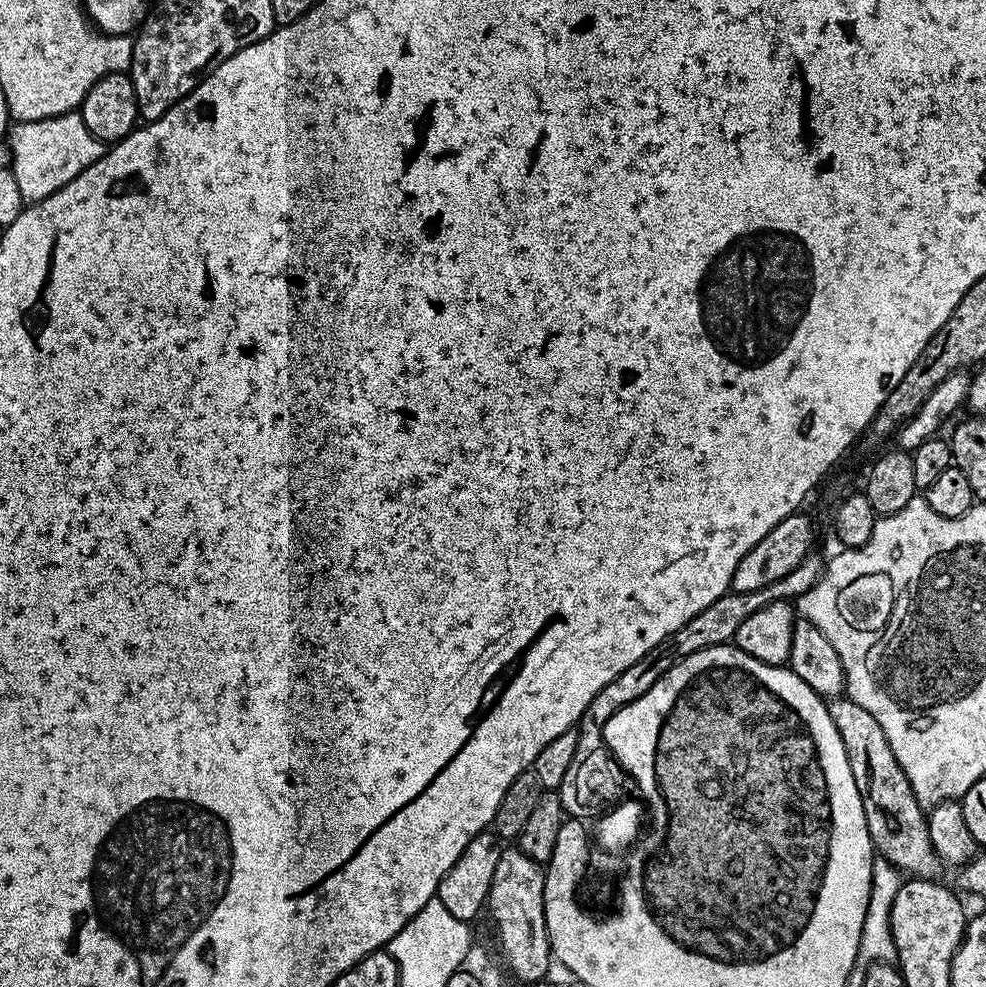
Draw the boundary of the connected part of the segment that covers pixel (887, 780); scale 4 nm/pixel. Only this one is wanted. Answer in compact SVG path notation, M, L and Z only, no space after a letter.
M847 698L833 699L828 704L828 713L834 726L838 726L838 738L842 738L842 746L846 746L846 758L862 798L873 849L892 867L899 868L901 873L909 877L939 877L942 865L930 842L925 809L917 802L906 774L898 766L894 750L890 750L890 742L886 742L886 734L882 726L878 726L878 718L874 718L870 710L858 706L858 702Z

